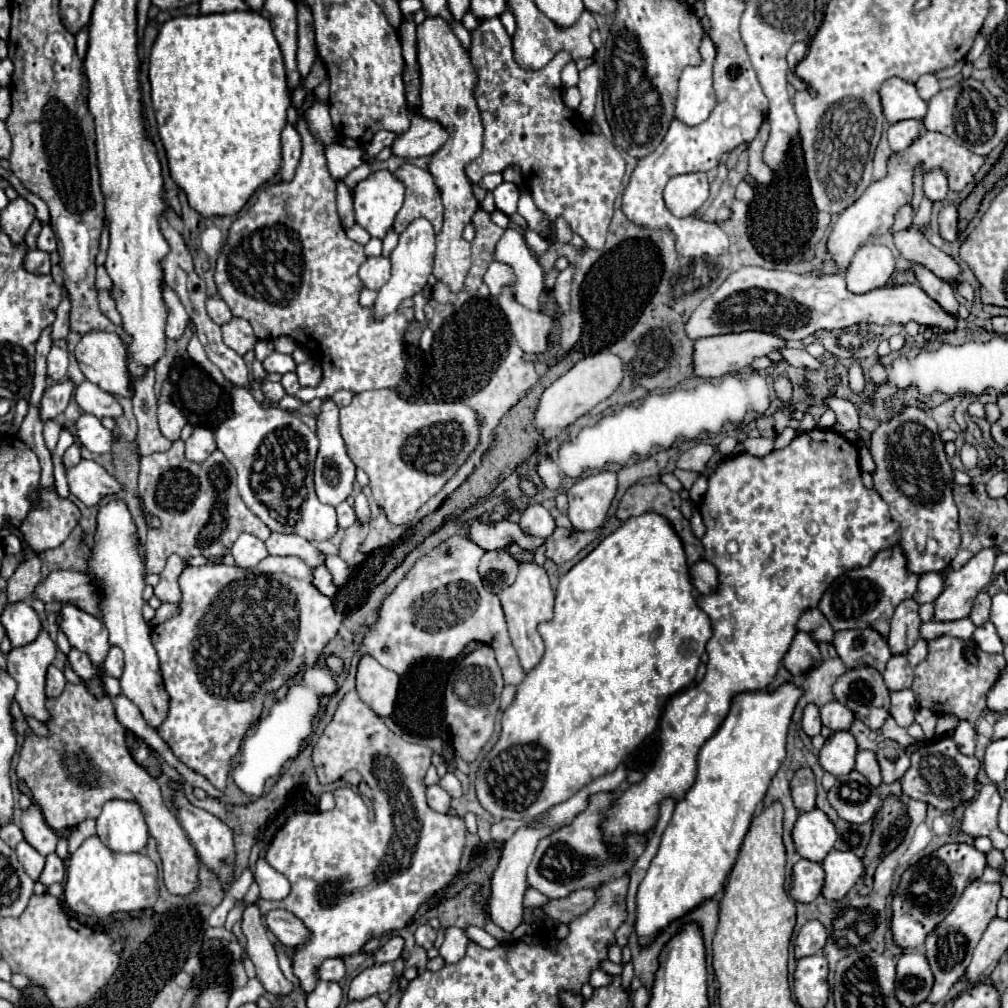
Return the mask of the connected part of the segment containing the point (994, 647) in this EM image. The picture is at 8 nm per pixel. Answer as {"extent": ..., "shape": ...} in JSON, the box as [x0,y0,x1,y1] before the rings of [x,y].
{"extent":[972,622,1004,654],"shape":[[[990,622],[978,626],[974,630],[974,634],[972,634],[972,640],[988,654],[1002,654],[1004,644],[1000,642],[1000,638],[998,638],[998,634],[996,634],[996,630],[994,630],[994,626]]]}

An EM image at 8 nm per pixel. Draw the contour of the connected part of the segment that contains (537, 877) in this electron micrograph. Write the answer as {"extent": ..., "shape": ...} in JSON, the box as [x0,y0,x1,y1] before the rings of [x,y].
{"extent":[526,794,648,898],"shape":[[[596,794],[590,798],[590,806],[580,812],[572,824],[560,828],[558,832],[550,834],[540,842],[536,848],[536,854],[528,866],[526,882],[528,886],[536,888],[538,892],[546,894],[548,898],[564,898],[574,890],[580,888],[596,888],[598,884],[610,882],[612,878],[618,878],[620,874],[628,872],[636,858],[644,852],[648,838],[646,836],[628,836],[626,838],[626,854],[618,860],[608,852],[608,846],[604,842],[600,820],[602,812],[614,802],[614,794]]]}

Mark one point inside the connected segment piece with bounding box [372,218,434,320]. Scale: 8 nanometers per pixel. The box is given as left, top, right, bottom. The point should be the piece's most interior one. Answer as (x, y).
(412, 259)

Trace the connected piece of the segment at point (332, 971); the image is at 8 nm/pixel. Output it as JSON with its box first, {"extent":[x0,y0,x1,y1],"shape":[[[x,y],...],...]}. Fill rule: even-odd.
{"extent":[318,958,346,982],"shape":[[[328,958],[328,960],[324,960],[324,964],[318,970],[318,976],[322,980],[334,980],[334,982],[342,980],[344,974],[346,974],[346,970],[344,970],[344,962],[340,958]]]}

